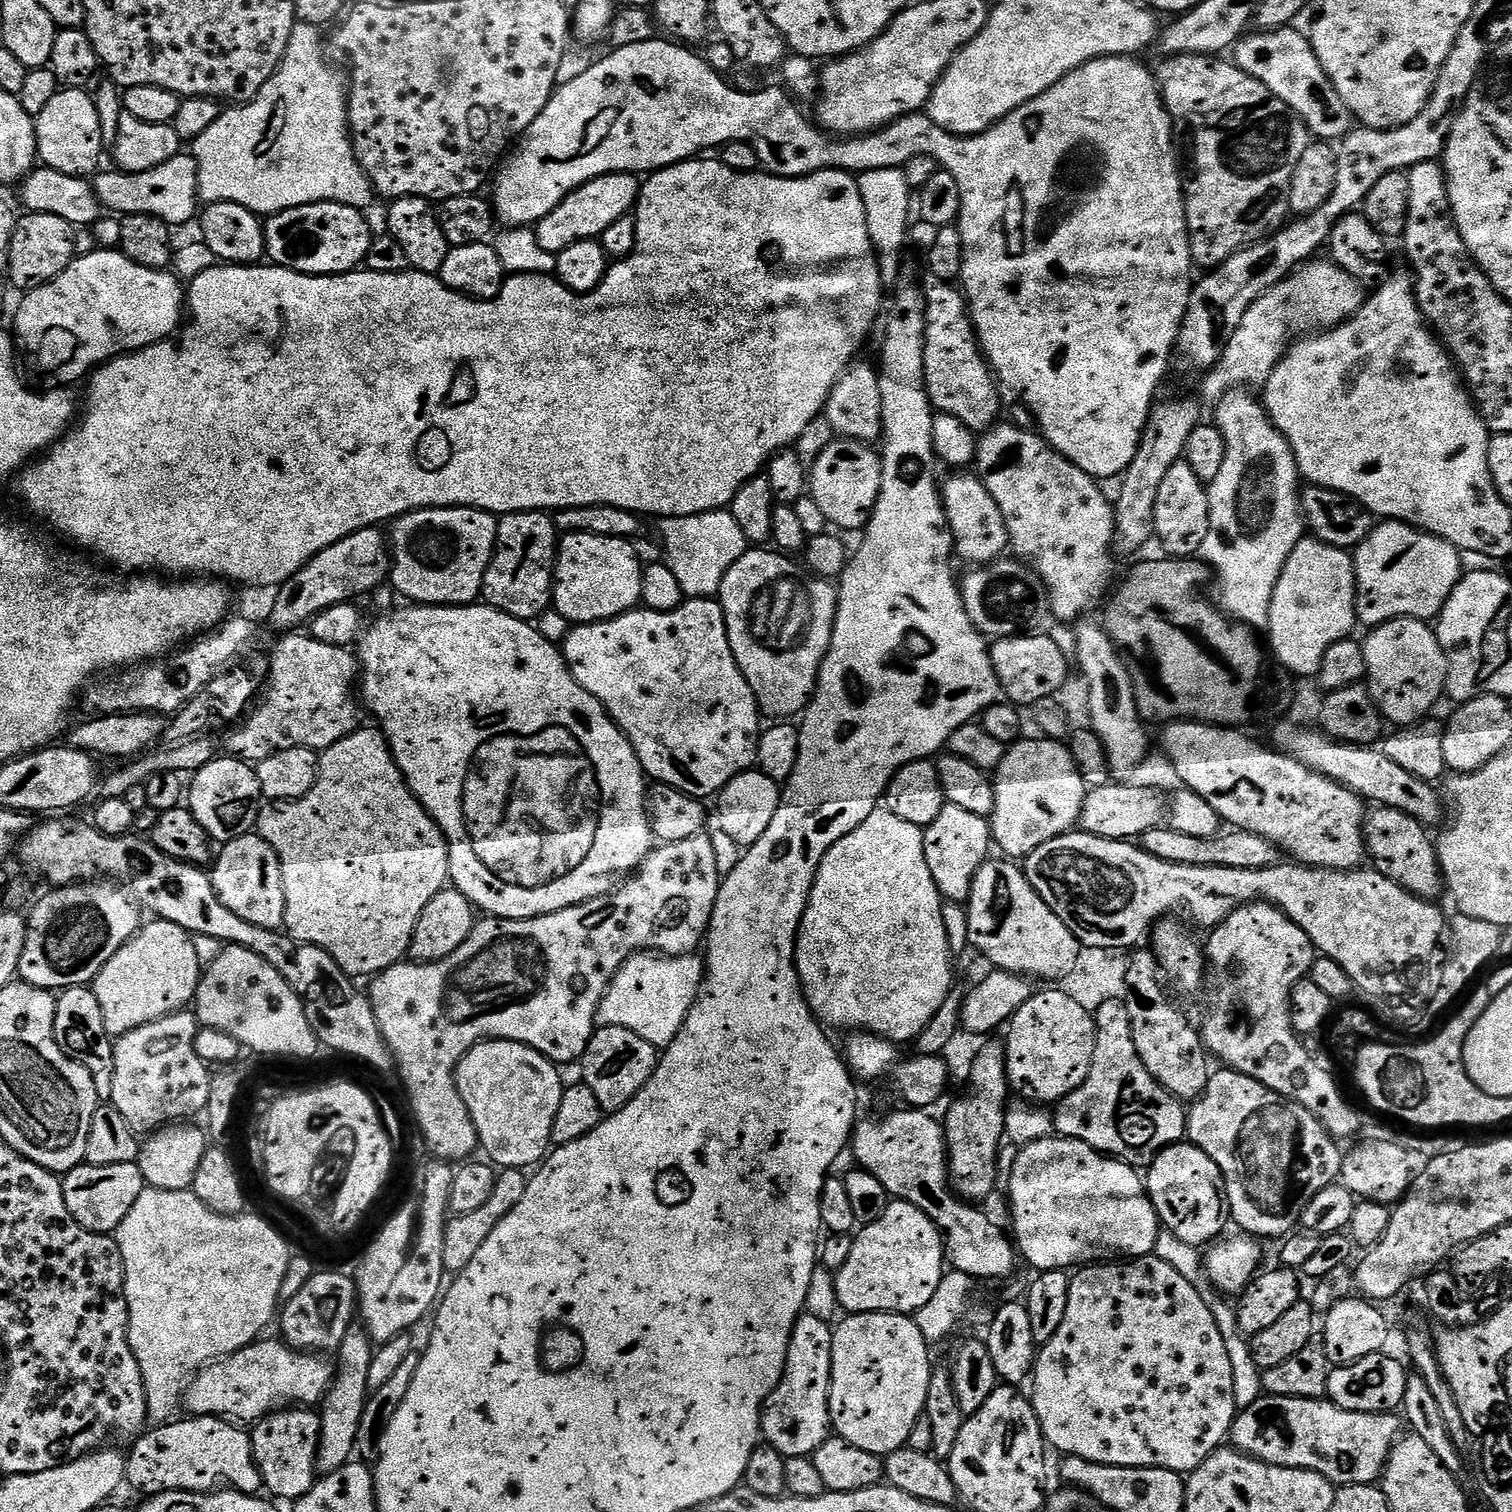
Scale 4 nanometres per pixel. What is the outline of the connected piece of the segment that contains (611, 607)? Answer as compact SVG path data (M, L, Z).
M570 532L559 541L556 554L556 571L554 573L554 606L573 625L594 624L598 620L613 620L624 612L631 612L641 603L642 594L642 560L636 557L636 548L628 538L614 538L613 536L599 536L589 532Z

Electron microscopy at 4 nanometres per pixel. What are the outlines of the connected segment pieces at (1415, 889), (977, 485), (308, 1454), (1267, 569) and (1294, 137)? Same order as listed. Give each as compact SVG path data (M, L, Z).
M1376 806L1367 813L1363 829L1364 847L1375 871L1424 900L1435 901L1436 895L1445 891L1436 845L1433 837L1428 837L1429 829L1420 821L1410 814L1402 814L1402 810Z
M952 474L948 481L942 484L942 499L944 513L952 531L952 543L957 557L969 560L969 565L979 566L991 564L1001 559L1008 548L1008 531L1002 518L1002 510L998 510L998 502L990 498L990 490L980 480L979 475Z
M285 1406L279 1410L273 1410L263 1420L255 1421L251 1429L252 1453L256 1459L256 1465L260 1471L260 1479L265 1489L273 1492L271 1495L277 1501L288 1500L295 1502L302 1498L317 1482L316 1451L320 1445L320 1413L308 1406Z
M1233 390L1225 392L1220 403L1215 405L1214 423L1220 429L1222 438L1226 438L1226 459L1222 462L1222 471L1218 473L1218 478L1214 478L1212 484L1207 485L1208 505L1210 506L1210 530L1206 530L1206 542L1202 542L1199 555L1205 564L1212 569L1215 579L1220 579L1220 600L1223 611L1231 616L1233 620L1248 625L1253 630L1264 630L1268 627L1270 618L1270 602L1274 598L1274 586L1278 586L1278 578L1286 566L1286 558L1294 550L1294 546L1299 542L1306 532L1306 525L1302 519L1302 509L1300 506L1301 493L1296 492L1296 480L1298 481L1298 469L1296 466L1296 455L1292 453L1292 447L1288 444L1287 438L1272 425L1272 419L1268 416L1267 410L1259 399L1251 396L1248 390Z
M1186 54L1185 56L1170 56L1159 61L1161 63L1160 72L1158 71L1160 96L1164 100L1164 108L1168 111L1168 116L1172 119L1174 143L1182 157L1184 213L1188 219L1188 241L1192 244L1193 261L1199 267L1201 264L1204 270L1215 269L1216 265L1231 258L1241 248L1257 244L1259 240L1266 239L1284 227L1290 216L1288 191L1294 174L1294 166L1298 166L1298 158L1302 158L1302 154L1306 154L1310 143L1308 127L1297 118L1294 110L1290 110L1290 106L1286 106L1286 102L1282 102L1282 98L1270 94L1270 90L1266 90L1266 86L1262 86L1262 82L1258 82L1258 78L1250 78L1250 74L1246 74L1241 68L1236 67L1235 63L1225 60L1216 56Z

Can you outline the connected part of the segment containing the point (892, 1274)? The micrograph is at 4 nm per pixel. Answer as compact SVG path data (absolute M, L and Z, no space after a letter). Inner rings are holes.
M893 1199L886 1206L886 1214L878 1218L878 1222L865 1224L855 1233L850 1258L846 1258L846 1266L835 1273L838 1302L845 1313L854 1312L898 1312L915 1314L938 1290L938 1282L942 1282L946 1271L944 1259L944 1240L936 1224L918 1206L905 1200Z

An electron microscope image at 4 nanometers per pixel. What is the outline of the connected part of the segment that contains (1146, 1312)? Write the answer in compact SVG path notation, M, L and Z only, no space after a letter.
M1155 1255L1132 1258L1127 1262L1097 1262L1081 1267L1077 1272L1080 1273L1070 1279L1070 1298L1066 1298L1062 1326L1058 1326L1058 1330L1054 1330L1054 1338L1050 1338L1050 1342L1037 1351L1036 1366L1030 1377L1030 1399L1045 1441L1051 1447L1053 1444L1064 1456L1077 1456L1095 1464L1123 1468L1165 1468L1171 1472L1191 1474L1229 1439L1238 1411L1234 1402L1234 1370L1230 1370L1230 1354L1226 1354L1226 1342L1218 1330L1218 1322L1214 1322L1214 1314L1210 1314L1206 1302L1198 1298L1197 1291L1185 1278Z

